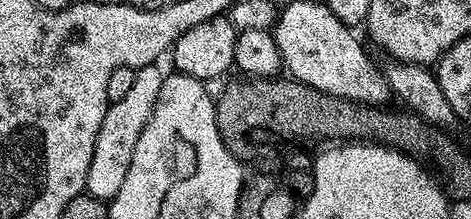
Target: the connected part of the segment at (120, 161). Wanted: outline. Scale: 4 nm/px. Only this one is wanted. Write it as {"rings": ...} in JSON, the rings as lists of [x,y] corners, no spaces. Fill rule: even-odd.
{"rings":[[[156,63],[136,69],[131,90],[122,99],[110,102],[105,119],[101,119],[101,131],[97,133],[97,143],[93,147],[93,163],[89,163],[86,187],[86,192],[98,201],[110,202],[117,191],[121,191],[125,175],[129,175],[129,163],[133,163],[137,139],[141,139],[141,131],[145,131],[145,123],[149,123],[153,107],[157,107],[157,95],[161,95],[161,83],[165,76],[165,69],[161,66]]]}

